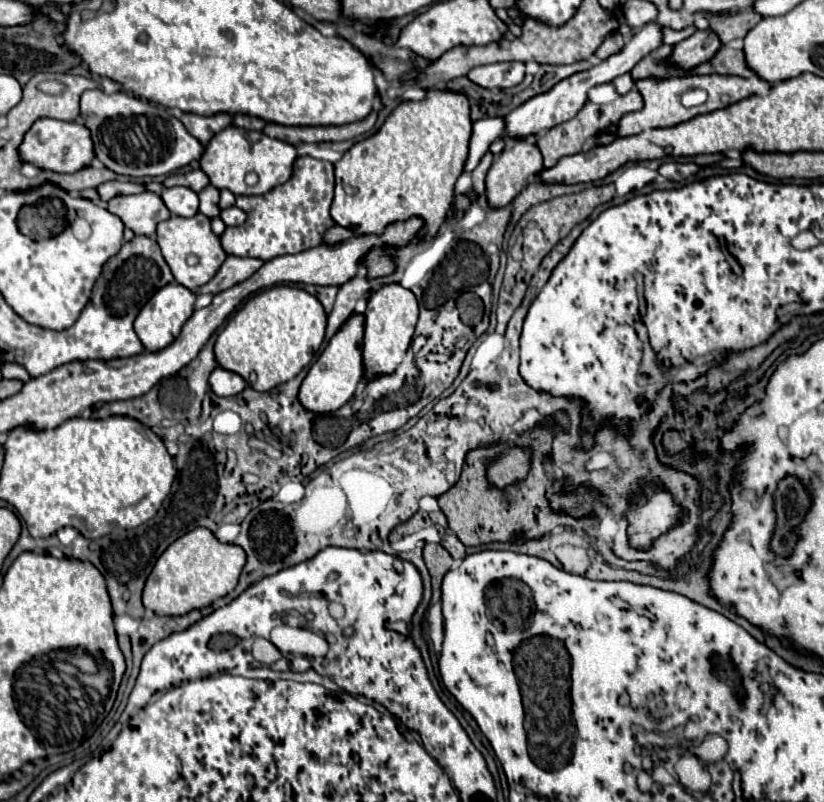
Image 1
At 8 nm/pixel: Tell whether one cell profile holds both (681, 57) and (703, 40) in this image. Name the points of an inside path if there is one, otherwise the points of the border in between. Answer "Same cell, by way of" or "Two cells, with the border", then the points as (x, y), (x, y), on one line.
Same cell, by way of (680, 52)

